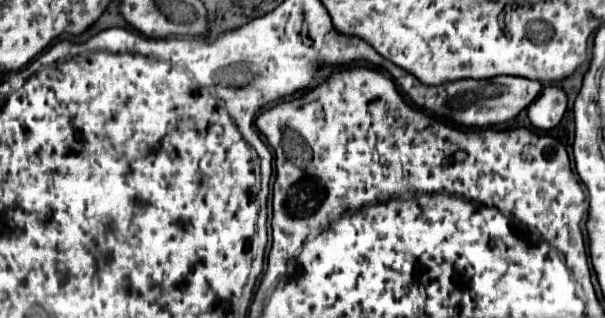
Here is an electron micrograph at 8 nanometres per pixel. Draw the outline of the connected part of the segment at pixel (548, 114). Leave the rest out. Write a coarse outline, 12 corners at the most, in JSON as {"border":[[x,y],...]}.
{"border":[[544,86],[528,106],[536,128],[550,130],[562,120],[566,92]]}

